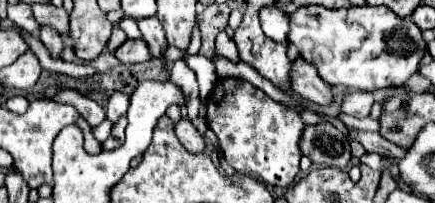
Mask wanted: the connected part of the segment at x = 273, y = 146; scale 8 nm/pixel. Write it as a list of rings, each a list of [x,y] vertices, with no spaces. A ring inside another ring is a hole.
[[[219,79],[213,87],[213,91],[207,97],[207,125],[209,129],[219,137],[219,145],[223,149],[225,161],[239,173],[251,175],[253,179],[259,179],[265,185],[275,185],[275,187],[289,187],[293,179],[299,173],[299,139],[303,133],[303,121],[299,113],[293,109],[287,109],[273,99],[269,99],[261,89],[253,87],[247,81],[241,79]]]

